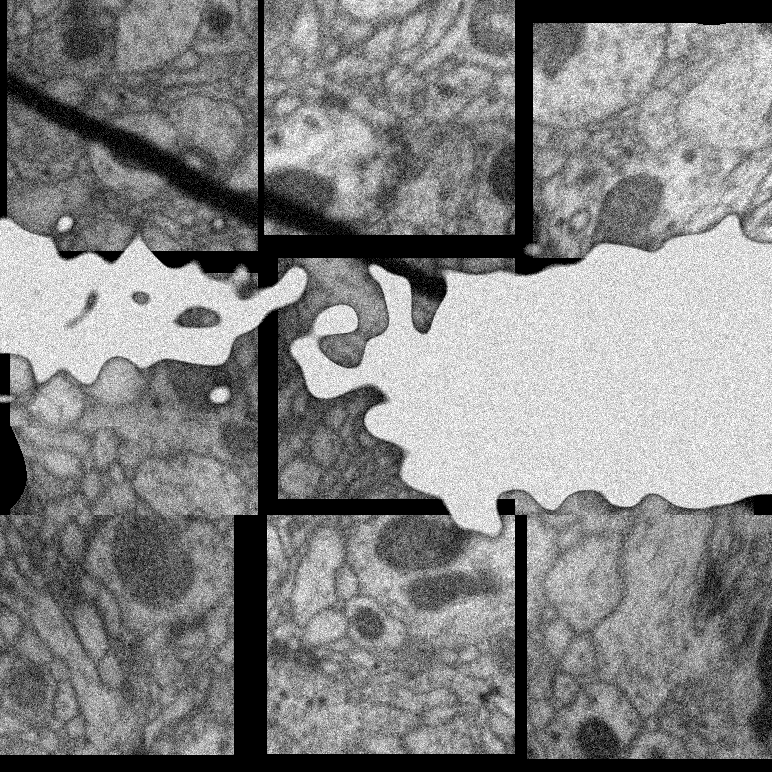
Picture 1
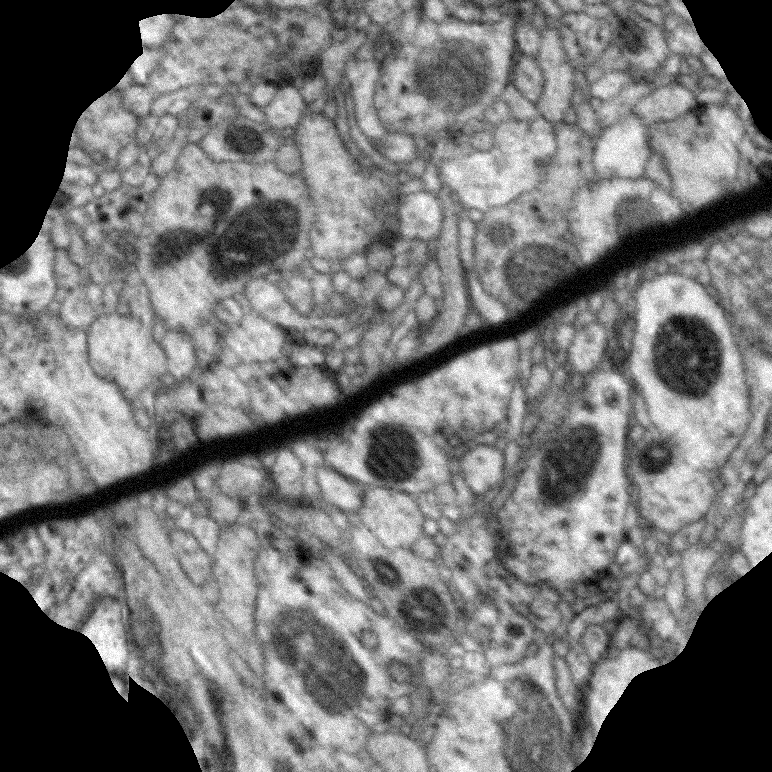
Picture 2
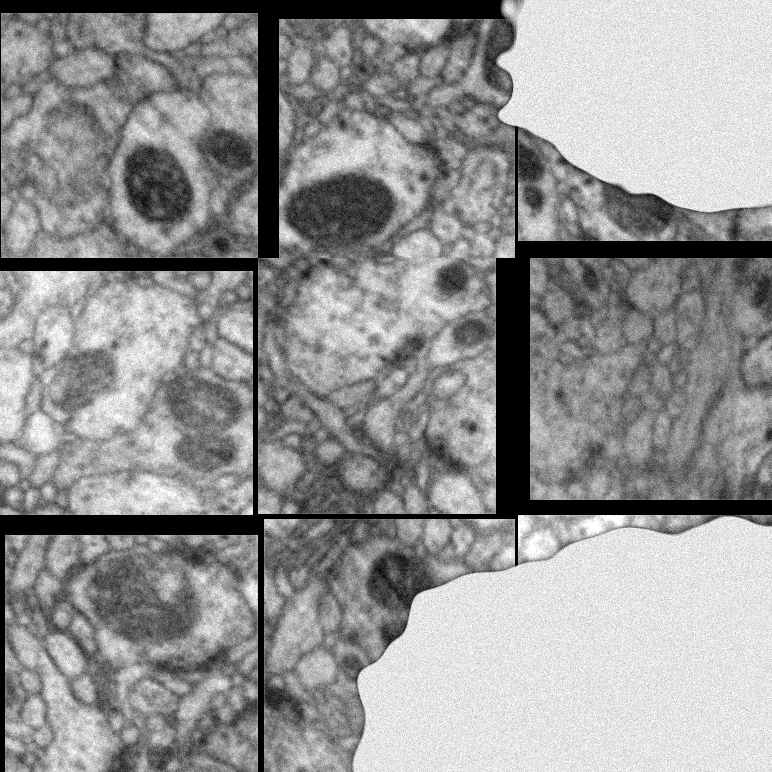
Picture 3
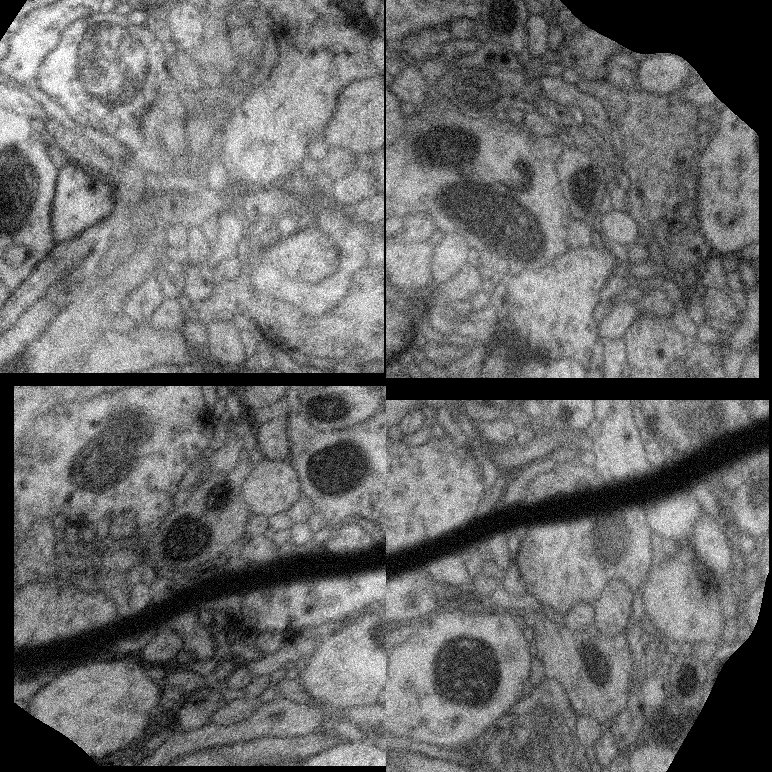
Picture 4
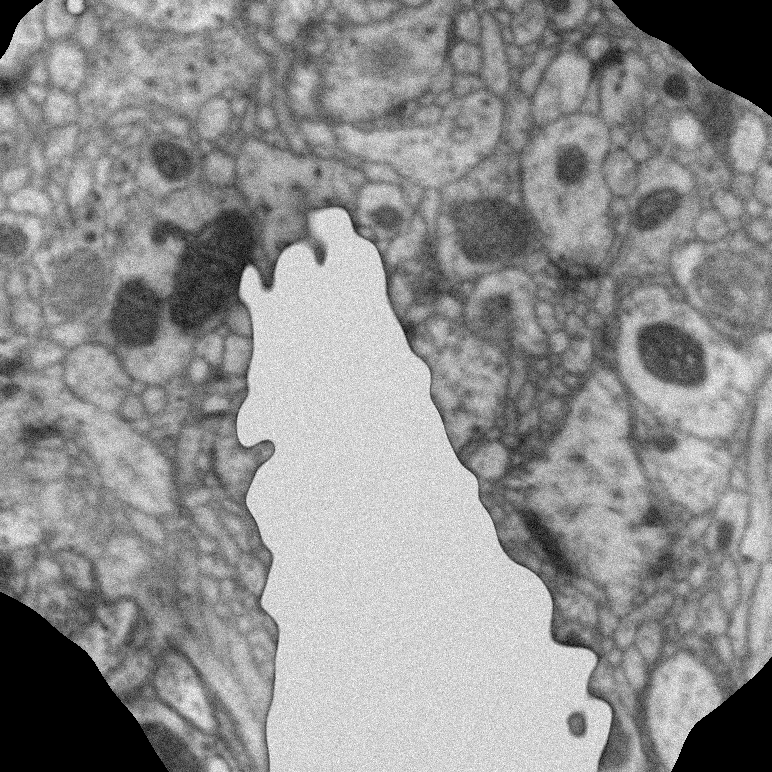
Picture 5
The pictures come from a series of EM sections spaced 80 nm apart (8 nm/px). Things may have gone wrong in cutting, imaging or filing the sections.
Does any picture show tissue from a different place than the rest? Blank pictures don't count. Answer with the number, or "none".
none

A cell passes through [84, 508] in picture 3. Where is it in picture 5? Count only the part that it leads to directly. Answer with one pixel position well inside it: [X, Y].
[471, 127]

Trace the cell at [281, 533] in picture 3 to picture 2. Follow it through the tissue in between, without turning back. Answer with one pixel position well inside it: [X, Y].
[421, 215]

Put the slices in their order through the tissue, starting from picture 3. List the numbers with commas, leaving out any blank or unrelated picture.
3, 1, 2, 4, 5

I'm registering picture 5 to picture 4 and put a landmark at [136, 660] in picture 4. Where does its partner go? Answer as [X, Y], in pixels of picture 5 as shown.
[651, 665]

